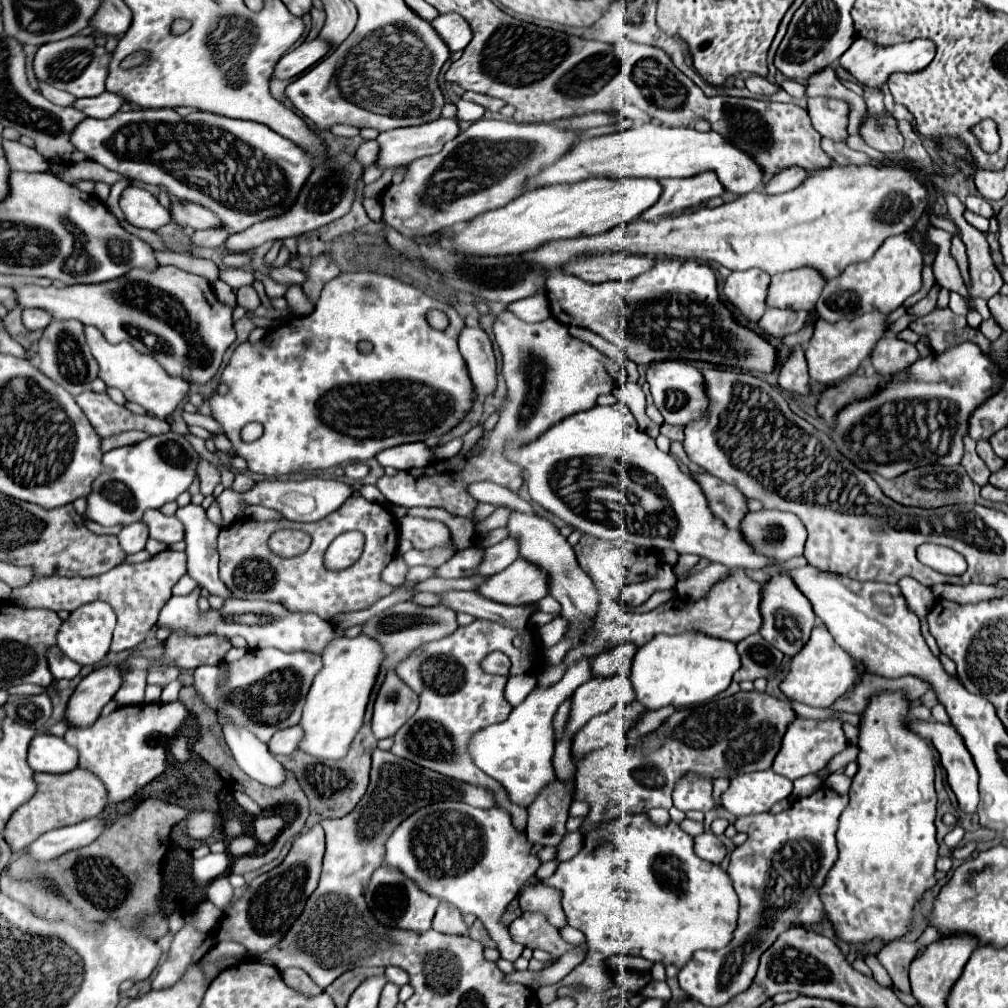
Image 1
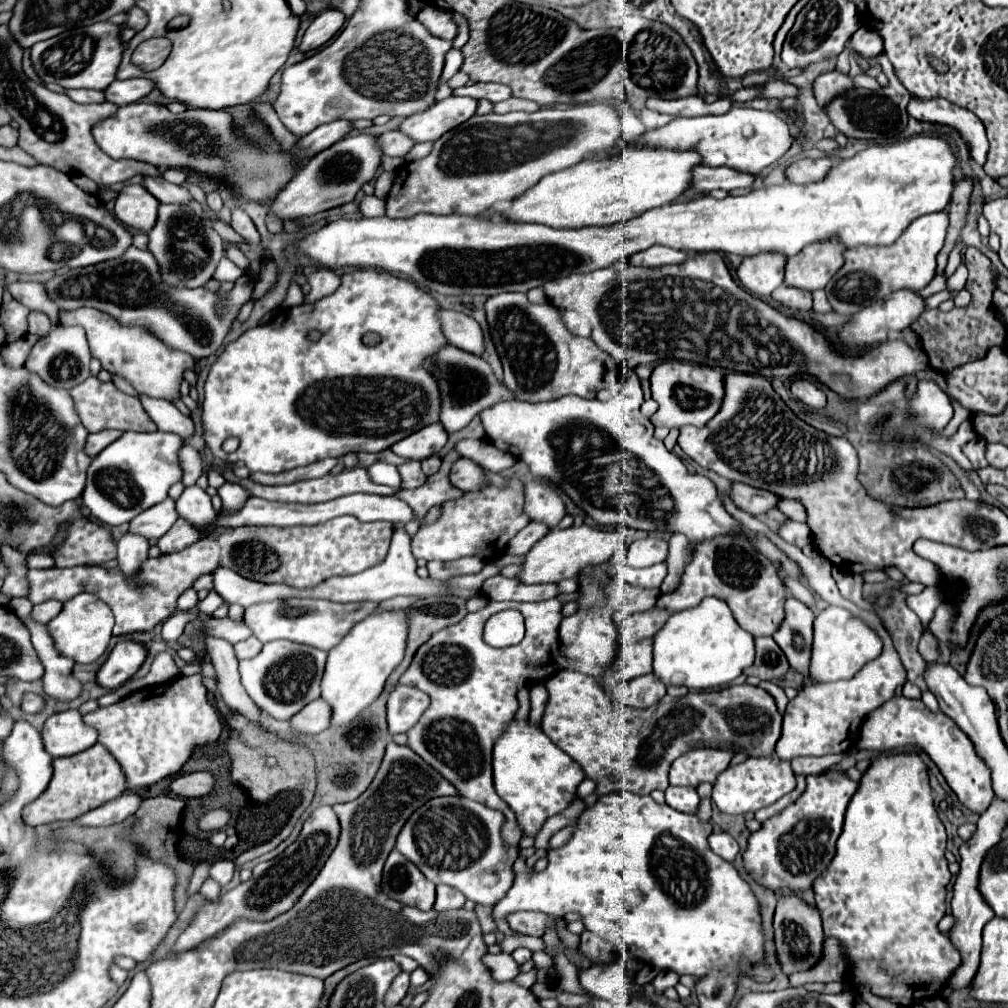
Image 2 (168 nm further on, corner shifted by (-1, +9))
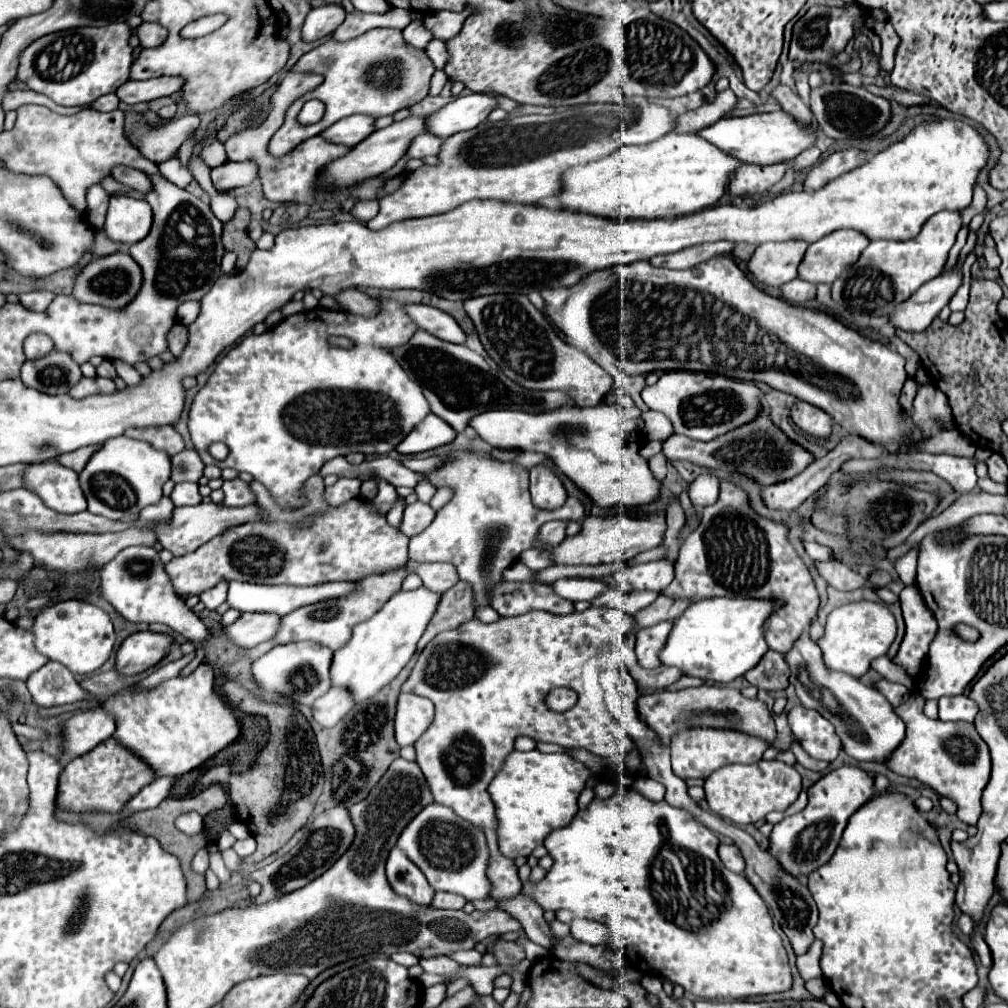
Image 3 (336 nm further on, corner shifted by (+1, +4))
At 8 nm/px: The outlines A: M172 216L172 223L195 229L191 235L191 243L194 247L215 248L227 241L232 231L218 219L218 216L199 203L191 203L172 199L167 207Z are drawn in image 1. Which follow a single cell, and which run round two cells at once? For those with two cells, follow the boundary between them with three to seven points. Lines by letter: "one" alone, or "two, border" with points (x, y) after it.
A: two, border (223, 224), (209, 228), (195, 230)

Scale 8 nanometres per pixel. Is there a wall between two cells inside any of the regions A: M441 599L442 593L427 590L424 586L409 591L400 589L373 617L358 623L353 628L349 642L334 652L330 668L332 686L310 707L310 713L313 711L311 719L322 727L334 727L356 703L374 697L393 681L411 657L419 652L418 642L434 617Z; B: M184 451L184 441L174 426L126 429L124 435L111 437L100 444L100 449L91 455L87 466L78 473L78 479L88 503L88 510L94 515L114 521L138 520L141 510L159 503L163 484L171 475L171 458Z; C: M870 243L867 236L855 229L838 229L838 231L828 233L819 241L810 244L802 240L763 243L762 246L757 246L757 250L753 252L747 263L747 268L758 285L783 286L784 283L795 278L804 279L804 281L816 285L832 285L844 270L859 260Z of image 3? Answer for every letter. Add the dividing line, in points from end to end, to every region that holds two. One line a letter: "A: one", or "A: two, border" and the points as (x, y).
A: two, border (332, 686), (343, 685), (356, 702)
B: two, border (124, 435), (148, 442), (156, 449), (162, 450), (170, 456)
C: two, border (809, 244), (799, 261), (797, 268), (798, 277)

